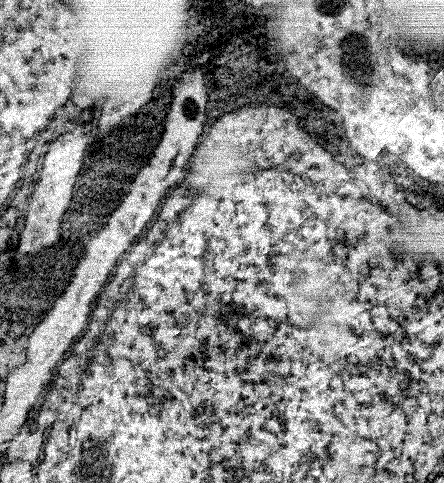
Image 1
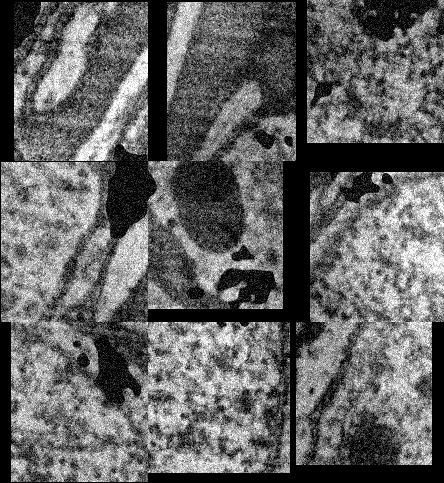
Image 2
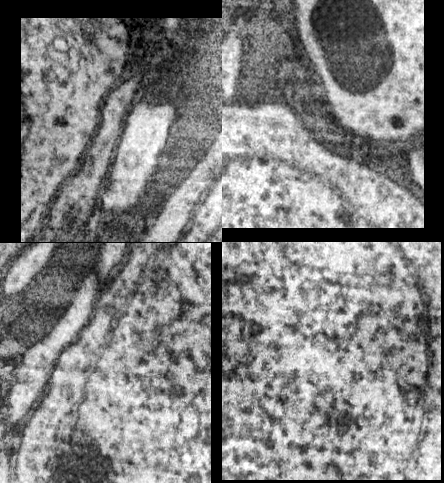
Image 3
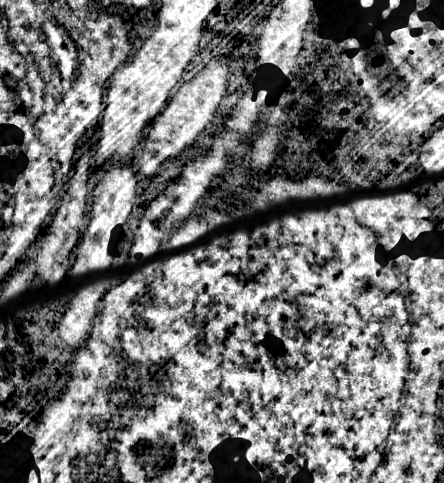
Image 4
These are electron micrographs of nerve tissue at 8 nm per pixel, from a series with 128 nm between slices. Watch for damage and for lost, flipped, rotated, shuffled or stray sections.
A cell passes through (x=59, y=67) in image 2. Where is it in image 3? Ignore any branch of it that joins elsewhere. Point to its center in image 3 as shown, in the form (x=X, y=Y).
(x=31, y=262)

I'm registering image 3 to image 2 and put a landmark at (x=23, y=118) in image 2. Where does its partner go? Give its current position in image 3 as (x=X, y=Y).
(x=0, y=278)

